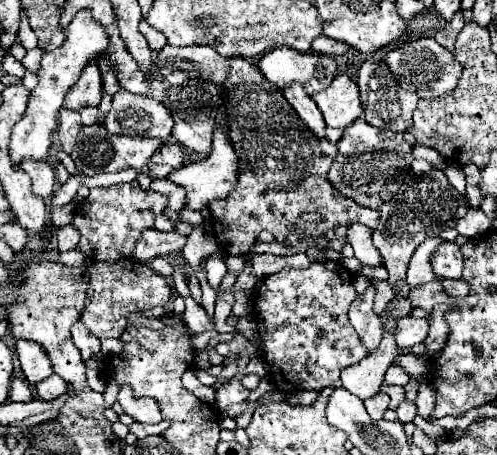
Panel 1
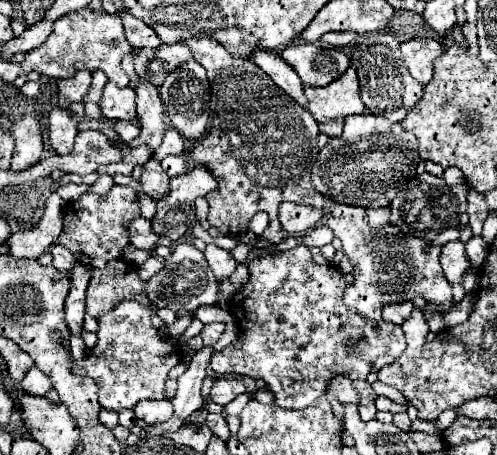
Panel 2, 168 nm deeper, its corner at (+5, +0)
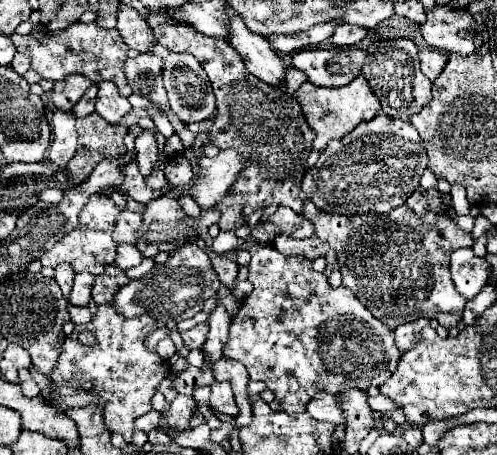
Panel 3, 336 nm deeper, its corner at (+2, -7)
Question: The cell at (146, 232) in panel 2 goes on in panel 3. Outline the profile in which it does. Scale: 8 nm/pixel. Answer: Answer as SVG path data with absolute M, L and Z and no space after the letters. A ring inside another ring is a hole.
M123 209L119 213L119 219L115 221L115 231L113 231L115 245L119 245L119 243L133 243L137 239L137 227L139 225L141 225L139 213Z

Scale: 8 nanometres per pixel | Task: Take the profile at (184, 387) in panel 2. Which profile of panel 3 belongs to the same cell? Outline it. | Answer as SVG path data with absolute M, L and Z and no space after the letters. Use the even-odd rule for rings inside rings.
M215 307L211 317L207 319L207 325L209 325L209 333L207 333L207 341L203 345L203 349L207 351L209 359L205 361L205 367L203 371L207 371L223 353L223 347L227 343L227 335L229 335L229 321L231 317L227 315L227 311L223 307Z

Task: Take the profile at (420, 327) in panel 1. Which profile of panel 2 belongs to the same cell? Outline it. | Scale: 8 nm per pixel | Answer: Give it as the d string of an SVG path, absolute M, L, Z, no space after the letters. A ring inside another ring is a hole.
M298 246L282 252L280 256L266 256L252 260L250 280L234 294L232 314L238 328L242 330L242 346L226 346L222 352L214 354L210 366L214 372L236 372L252 378L262 378L276 396L280 408L306 408L318 396L324 394L328 382L338 374L348 374L352 380L366 380L368 372L378 372L382 366L392 364L400 358L406 348L404 332L398 324L388 324L380 320L378 324L358 316L354 310L346 308L342 302L348 282L334 264L318 266L310 260L310 250Z

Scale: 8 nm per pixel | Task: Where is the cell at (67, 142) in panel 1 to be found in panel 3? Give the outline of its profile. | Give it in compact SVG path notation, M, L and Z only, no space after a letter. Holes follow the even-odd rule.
M55 111L51 119L51 145L49 159L57 167L65 167L77 151L77 131L75 131L75 115L65 111Z

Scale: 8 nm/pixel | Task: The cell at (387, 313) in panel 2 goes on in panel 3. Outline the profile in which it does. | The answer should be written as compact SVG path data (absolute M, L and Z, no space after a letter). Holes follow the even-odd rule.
M417 319L417 321L411 321L411 323L405 323L405 325L399 325L395 329L395 343L399 347L401 353L409 351L411 347L415 347L419 343L419 335L421 331L429 325L429 319Z

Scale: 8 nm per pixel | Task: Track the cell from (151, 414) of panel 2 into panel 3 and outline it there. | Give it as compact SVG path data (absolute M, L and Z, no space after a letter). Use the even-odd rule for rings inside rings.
M177 395L171 403L171 411L167 419L161 419L161 423L167 423L169 427L177 431L189 429L189 421L199 413L199 403L193 397Z

